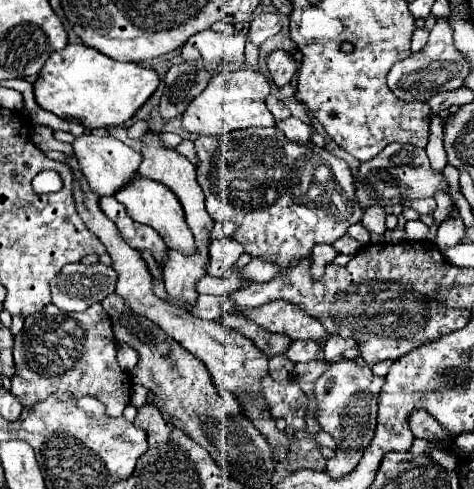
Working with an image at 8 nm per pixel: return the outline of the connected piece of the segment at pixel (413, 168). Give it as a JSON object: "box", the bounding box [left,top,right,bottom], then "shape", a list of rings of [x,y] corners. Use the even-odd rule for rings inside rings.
{"box":[355,142,445,210],"shape":[[[393,142],[391,146],[385,146],[373,160],[361,162],[361,166],[355,172],[357,200],[363,210],[367,210],[375,204],[381,204],[383,208],[389,206],[389,196],[391,196],[391,200],[429,198],[435,194],[437,188],[445,188],[443,174],[433,174],[425,150],[417,148],[413,144]]]}

